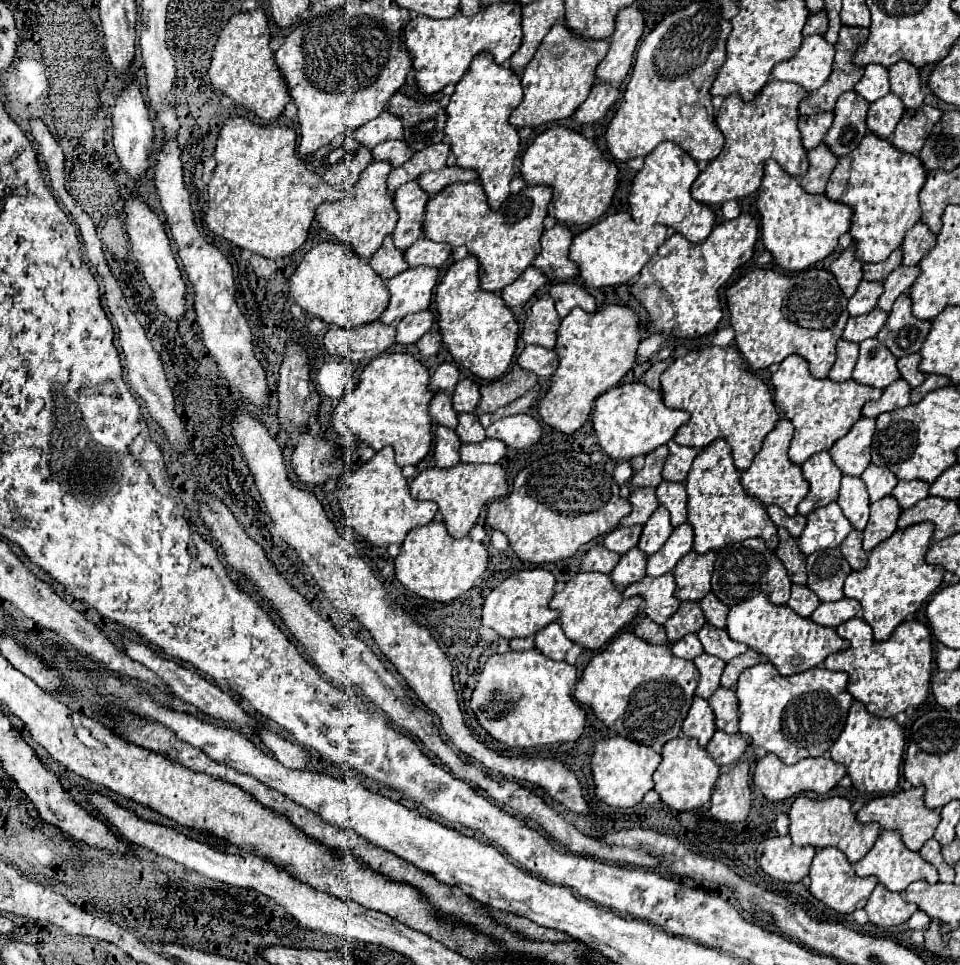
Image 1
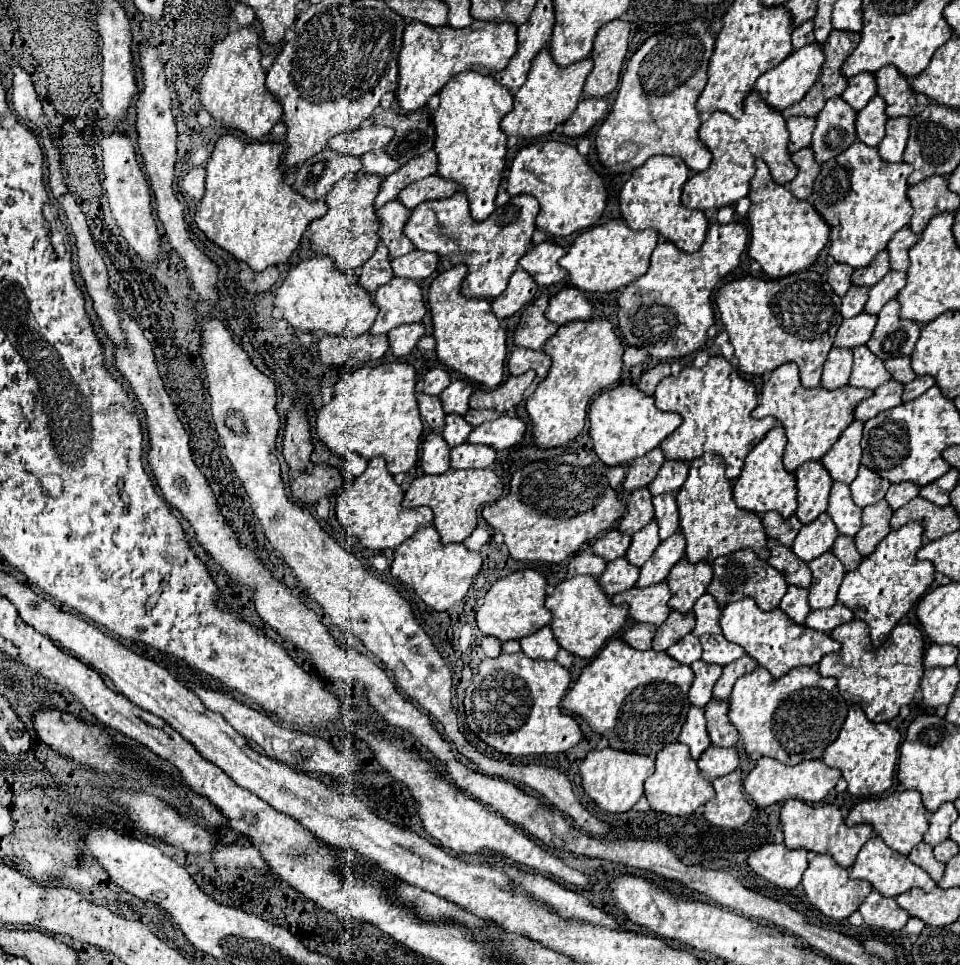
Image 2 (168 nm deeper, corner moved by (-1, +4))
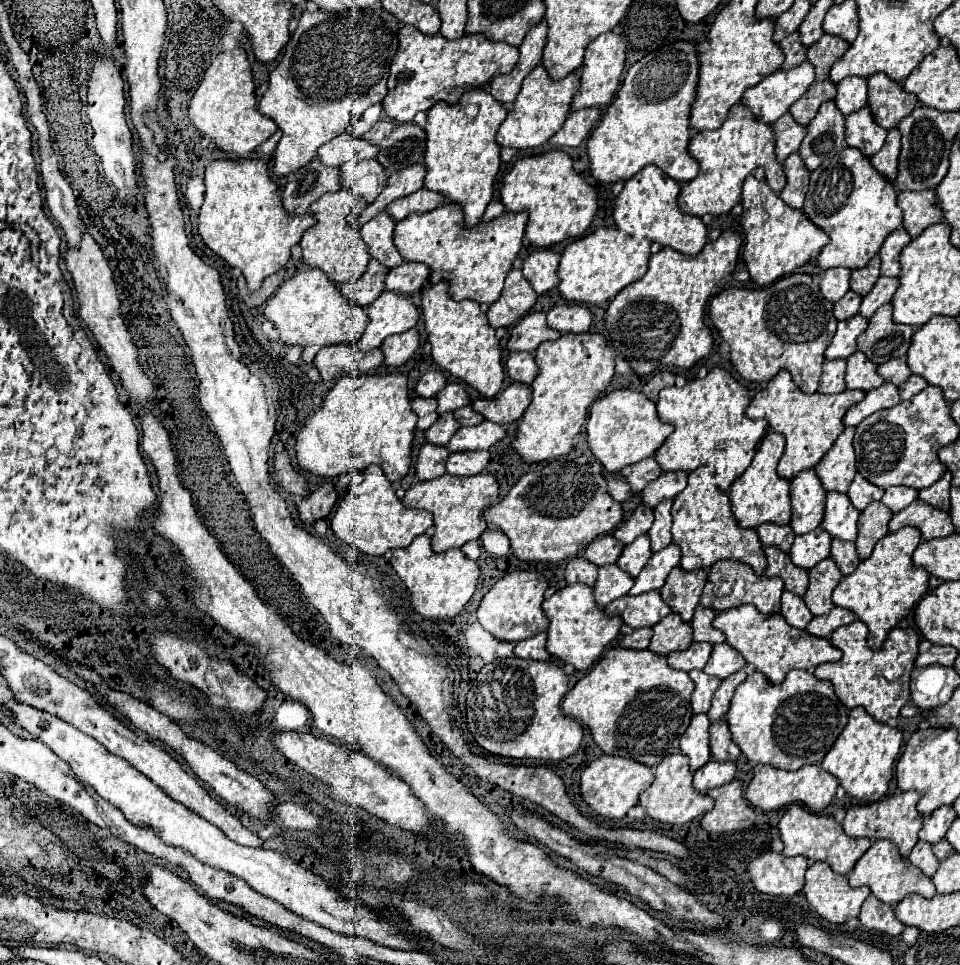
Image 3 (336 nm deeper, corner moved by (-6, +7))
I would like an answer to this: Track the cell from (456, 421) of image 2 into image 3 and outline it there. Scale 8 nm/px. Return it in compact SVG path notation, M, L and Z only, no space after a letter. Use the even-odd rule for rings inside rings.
M451 412L441 414L441 416L435 420L435 424L433 424L429 430L425 430L425 442L437 444L437 446L447 444L447 440L451 440L451 436L453 436L457 430L459 430L459 422L453 418L453 414L451 414Z

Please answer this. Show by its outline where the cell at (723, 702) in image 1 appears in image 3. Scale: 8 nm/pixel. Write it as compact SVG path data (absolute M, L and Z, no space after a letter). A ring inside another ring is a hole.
M727 722L711 724L709 734L711 734L709 748L711 748L713 760L717 760L717 762L735 762L735 760L739 758L741 750L739 750L739 746L735 746L735 742L731 740L731 734L729 734L729 730L727 730Z

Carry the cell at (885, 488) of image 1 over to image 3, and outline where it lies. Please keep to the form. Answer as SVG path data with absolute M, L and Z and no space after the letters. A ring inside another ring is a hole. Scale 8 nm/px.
M855 476L855 480L851 482L849 490L847 490L847 498L851 500L851 504L857 508L857 510L865 510L871 502L875 500L881 500L883 496L883 490L873 486L871 482L867 482L863 476Z

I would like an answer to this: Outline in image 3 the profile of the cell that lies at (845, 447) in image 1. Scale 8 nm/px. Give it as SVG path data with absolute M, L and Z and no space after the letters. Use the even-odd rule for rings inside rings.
M845 428L835 440L831 450L815 466L815 472L827 492L847 492L855 476L855 450L853 450L855 428Z

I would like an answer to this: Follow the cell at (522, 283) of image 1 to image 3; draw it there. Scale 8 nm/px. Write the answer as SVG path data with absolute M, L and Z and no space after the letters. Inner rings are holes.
M511 270L505 278L505 286L499 300L491 304L487 310L487 320L491 328L497 330L513 326L519 318L523 318L531 310L535 300L537 294L535 290L531 290L531 284L527 284L521 270Z

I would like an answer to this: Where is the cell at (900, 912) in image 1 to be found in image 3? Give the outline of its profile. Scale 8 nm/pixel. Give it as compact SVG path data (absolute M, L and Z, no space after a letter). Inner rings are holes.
M869 896L863 902L859 922L869 930L877 930L889 936L899 936L905 930L905 926L897 920L893 906L875 900L875 896Z

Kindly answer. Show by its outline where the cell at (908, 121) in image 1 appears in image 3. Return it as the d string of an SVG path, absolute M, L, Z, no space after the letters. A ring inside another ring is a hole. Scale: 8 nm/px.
M891 128L887 134L887 140L885 140L885 146L871 158L871 164L887 180L895 182L897 158L899 158L899 132L897 132L897 128Z

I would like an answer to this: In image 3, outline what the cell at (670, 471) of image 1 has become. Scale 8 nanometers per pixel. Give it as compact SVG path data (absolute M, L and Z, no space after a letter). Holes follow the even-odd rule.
M665 472L645 486L641 492L643 504L655 508L661 500L673 500L687 484L687 472Z

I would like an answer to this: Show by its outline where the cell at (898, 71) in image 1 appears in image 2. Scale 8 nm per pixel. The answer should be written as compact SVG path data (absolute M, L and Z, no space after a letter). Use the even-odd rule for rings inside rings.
M882 67L876 73L878 95L886 101L888 117L914 117L928 107L928 97L912 91L906 77L896 67Z

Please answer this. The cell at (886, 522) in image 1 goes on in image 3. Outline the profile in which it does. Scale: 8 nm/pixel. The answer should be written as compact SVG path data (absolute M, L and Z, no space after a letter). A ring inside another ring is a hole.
M871 502L861 514L859 514L859 536L855 540L859 558L869 558L873 552L873 546L889 532L887 524L891 520L891 510L883 506L883 502Z

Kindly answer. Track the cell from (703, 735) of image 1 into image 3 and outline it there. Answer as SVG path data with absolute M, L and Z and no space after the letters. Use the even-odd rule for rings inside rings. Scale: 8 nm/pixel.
M707 714L693 716L689 728L681 736L681 752L691 760L691 772L697 772L711 760L709 754L709 718Z

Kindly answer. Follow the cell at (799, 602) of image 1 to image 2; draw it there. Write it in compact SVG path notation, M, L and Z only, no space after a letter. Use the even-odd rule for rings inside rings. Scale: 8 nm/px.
M790 585L790 587L788 587L788 593L784 595L784 599L782 599L782 603L780 603L780 609L782 609L790 619L794 619L796 623L804 623L804 619L806 619L808 613L810 613L810 605L808 605L806 595L808 595L808 589Z

